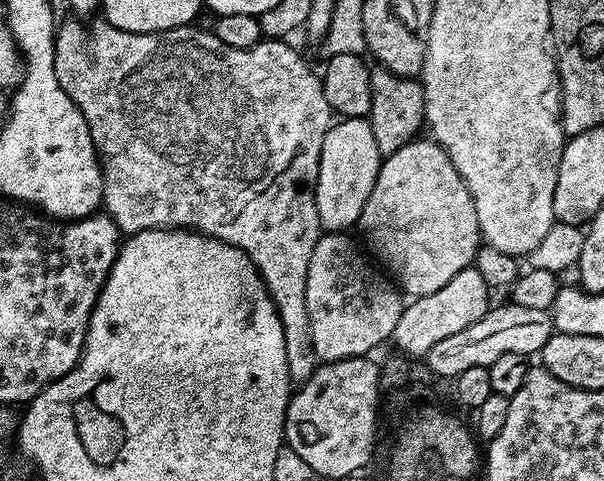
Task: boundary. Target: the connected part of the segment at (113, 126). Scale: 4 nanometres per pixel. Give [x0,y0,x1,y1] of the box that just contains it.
[53,17,335,381]

